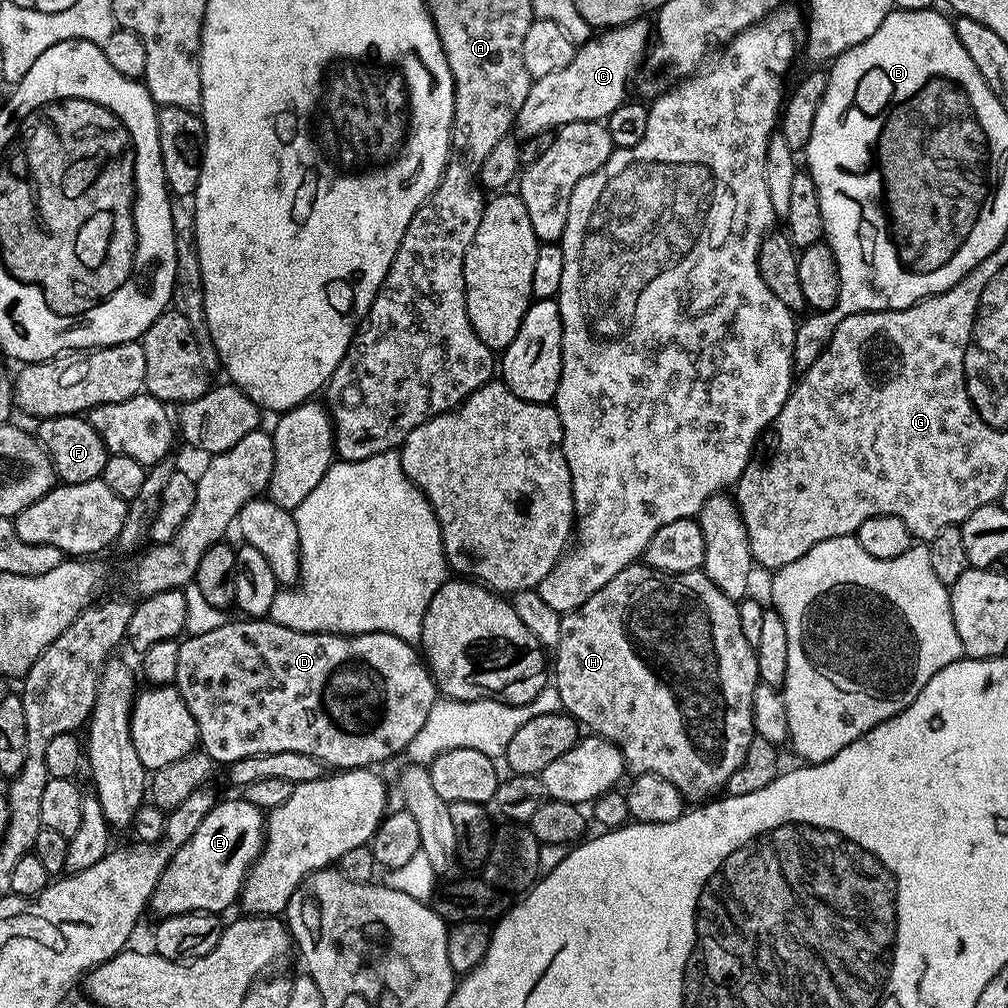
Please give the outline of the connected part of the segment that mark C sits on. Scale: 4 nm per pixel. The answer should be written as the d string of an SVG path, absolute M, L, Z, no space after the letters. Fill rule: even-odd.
M644 18L631 20L629 24L593 35L577 47L574 58L562 66L562 70L554 70L554 74L533 80L526 102L522 102L522 110L516 115L515 131L527 138L559 129L570 122L607 121L608 116L629 99L630 85L649 50L654 28L646 21Z

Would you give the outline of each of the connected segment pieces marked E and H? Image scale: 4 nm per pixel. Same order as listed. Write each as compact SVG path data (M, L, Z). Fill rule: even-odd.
M243 798L221 799L202 818L194 838L170 858L152 895L151 911L156 911L160 918L187 912L224 914L232 903L239 901L244 878L264 849L265 831L266 816L261 809L250 806Z
M637 562L631 564L631 566L626 570L614 574L614 578L610 578L610 582L606 582L606 586L602 586L602 590L598 590L598 594L593 594L591 598L586 598L586 602L582 602L582 606L578 606L578 610L566 612L561 615L562 638L554 650L554 656L556 656L556 676L554 672L554 686L558 690L561 709L567 712L569 716L573 716L574 719L576 719L577 724L587 729L589 733L600 736L602 739L606 739L616 746L618 751L621 752L621 756L624 759L624 763L629 773L632 772L632 774L635 774L636 776L657 775L658 778L665 779L666 782L670 782L670 785L676 787L680 791L680 795L683 796L683 799L688 802L690 802L690 800L696 800L692 802L704 802L709 798L715 797L717 793L727 785L730 774L734 774L734 770L738 770L738 766L742 766L742 758L746 758L746 750L750 750L750 742L756 736L752 703L754 702L756 685L760 683L760 675L758 674L758 658L756 657L755 647L750 642L746 642L746 638L742 635L742 625L738 618L736 605L737 601L730 599L726 594L722 594L722 590L718 590L718 586L714 586L714 582L710 582L710 578L702 570L694 572L659 572L658 570L648 567L648 565L643 562Z

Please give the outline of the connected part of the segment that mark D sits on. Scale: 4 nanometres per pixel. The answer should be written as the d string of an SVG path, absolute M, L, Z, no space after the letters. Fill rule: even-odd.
M271 618L239 619L229 619L222 626L218 626L218 630L210 630L206 634L181 639L178 650L178 674L174 686L179 690L182 702L186 702L186 710L190 710L194 718L200 735L199 747L217 765L227 766L242 758L250 758L254 754L282 754L283 751L290 751L294 754L310 754L310 758L320 761L321 764L332 770L380 766L376 764L398 755L399 752L401 755L407 749L414 734L422 730L422 722L426 722L426 714L430 714L432 707L438 703L436 682L428 670L423 655L409 641L398 638L394 634L389 632L362 632L359 634L299 632L276 624Z

